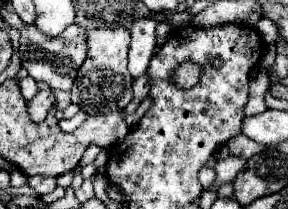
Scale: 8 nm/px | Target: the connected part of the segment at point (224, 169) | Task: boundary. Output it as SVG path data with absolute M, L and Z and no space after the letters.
M228 156L224 160L218 160L214 170L216 170L216 184L212 188L218 188L218 184L224 184L224 182L232 182L234 176L244 168L246 160L242 158L236 158L236 156Z

